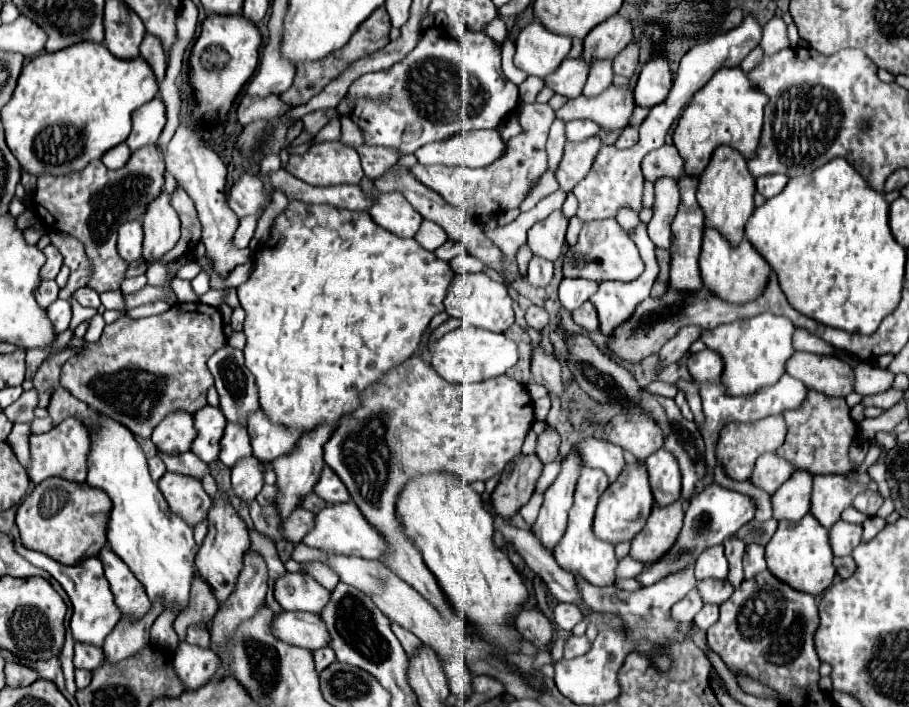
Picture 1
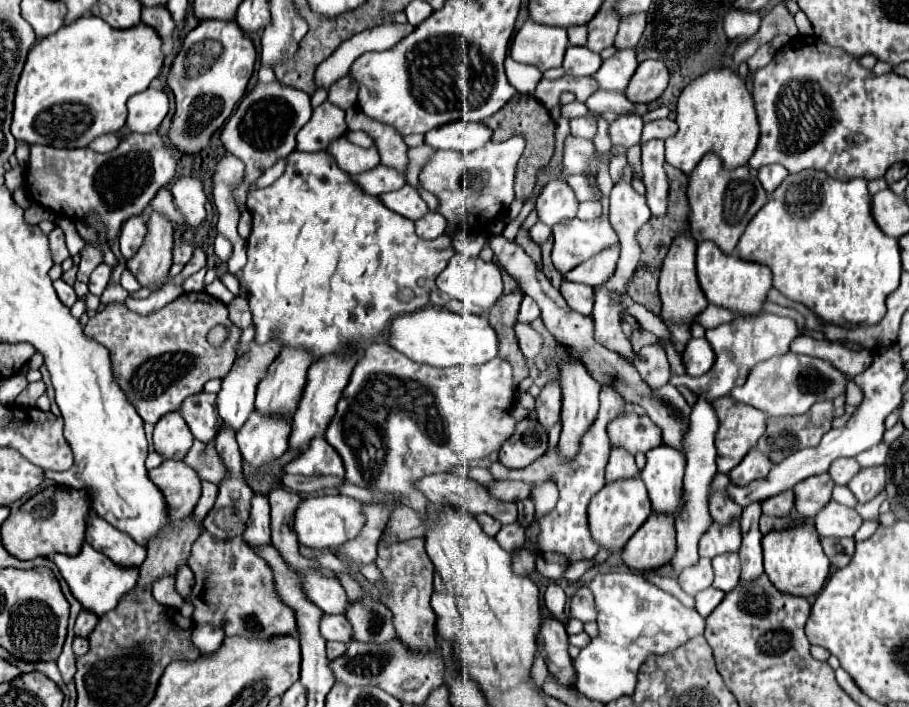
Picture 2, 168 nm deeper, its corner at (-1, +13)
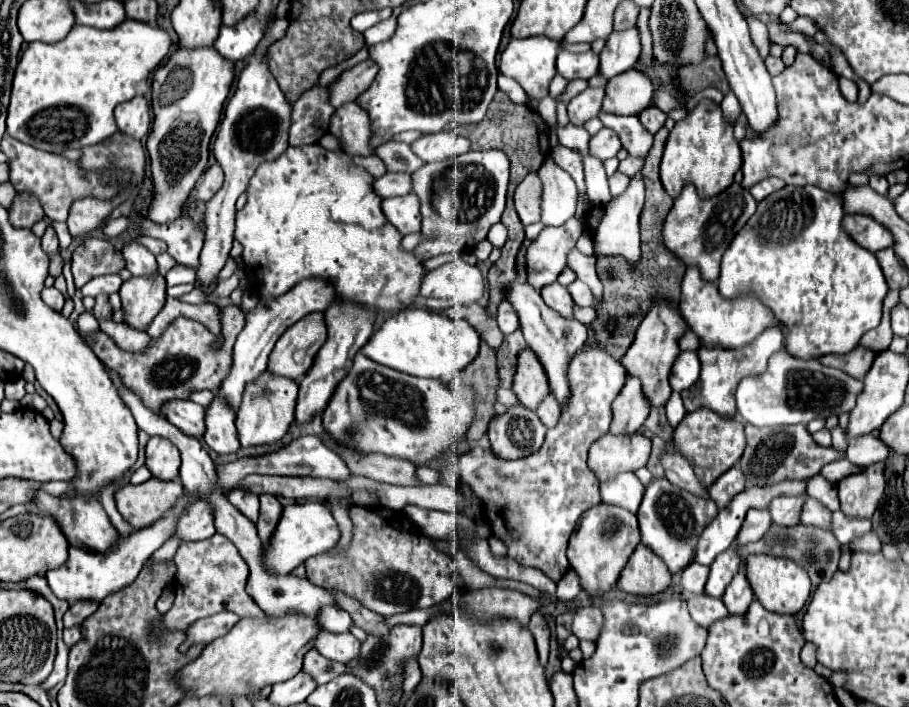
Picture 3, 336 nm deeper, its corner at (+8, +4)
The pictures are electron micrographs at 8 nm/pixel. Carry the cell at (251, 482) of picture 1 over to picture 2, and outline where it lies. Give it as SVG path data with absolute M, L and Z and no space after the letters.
M253 411L243 429L239 429L237 441L243 459L259 469L287 451L289 435L291 421L267 421L267 417L259 417L259 413Z

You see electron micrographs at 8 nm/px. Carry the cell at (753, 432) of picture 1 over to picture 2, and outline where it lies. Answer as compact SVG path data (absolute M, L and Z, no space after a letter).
M719 397L711 405L715 405L715 413L719 417L719 429L715 433L715 449L717 449L717 471L729 473L733 467L741 463L741 459L747 455L749 449L753 449L759 441L759 437L765 433L765 421L767 415L759 409L739 403L733 397Z

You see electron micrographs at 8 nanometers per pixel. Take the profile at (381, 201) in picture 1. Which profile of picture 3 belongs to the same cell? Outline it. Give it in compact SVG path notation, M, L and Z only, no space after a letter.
M406 194L398 198L382 200L382 212L404 236L412 232L420 232L420 202L416 194Z

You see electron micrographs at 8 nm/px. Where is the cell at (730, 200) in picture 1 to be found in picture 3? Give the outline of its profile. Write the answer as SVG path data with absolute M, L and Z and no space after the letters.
M686 184L682 188L682 194L674 200L662 236L666 238L666 246L670 246L674 254L682 258L682 262L698 264L698 268L702 270L702 278L716 280L720 276L720 260L726 248L754 212L756 200L738 184L732 184L712 198L700 198L694 184Z

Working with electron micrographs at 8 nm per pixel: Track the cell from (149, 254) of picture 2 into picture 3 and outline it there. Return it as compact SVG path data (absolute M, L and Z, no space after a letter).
M162 274L132 276L122 284L118 294L126 312L124 322L142 330L150 324L150 318L162 310L162 302L166 300L166 280Z

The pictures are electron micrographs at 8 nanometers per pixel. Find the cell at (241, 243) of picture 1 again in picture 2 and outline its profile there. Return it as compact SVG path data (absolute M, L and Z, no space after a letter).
M217 235L217 239L215 239L215 253L217 253L217 257L223 263L227 263L229 257L231 257L231 253L233 253L233 247L231 247L229 239L225 239L223 235Z

